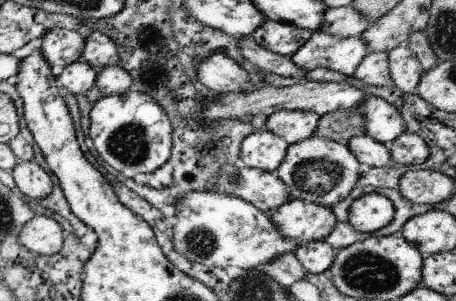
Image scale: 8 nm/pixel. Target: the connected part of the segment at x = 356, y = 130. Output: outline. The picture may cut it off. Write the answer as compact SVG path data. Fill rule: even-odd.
M346 109L320 116L314 135L347 144L352 137L363 135L364 119L359 109Z

